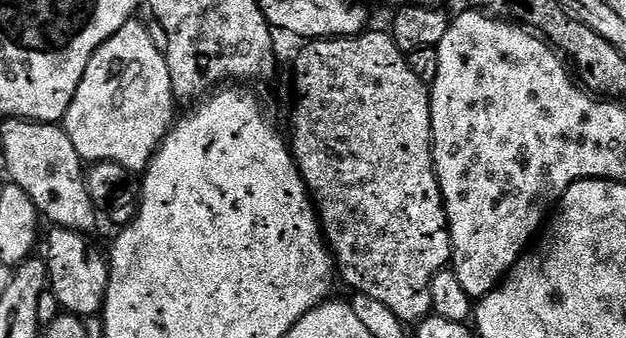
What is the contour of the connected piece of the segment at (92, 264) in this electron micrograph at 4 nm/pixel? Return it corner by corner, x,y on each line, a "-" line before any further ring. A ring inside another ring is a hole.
58,227
50,231
52,233
48,237
46,234
45,237
45,245
47,241
47,254
45,254
47,283
49,292
57,299
60,310
84,319
91,319
102,314
111,274
108,258
104,254
102,257
98,247
90,245
87,242
90,240
82,233

